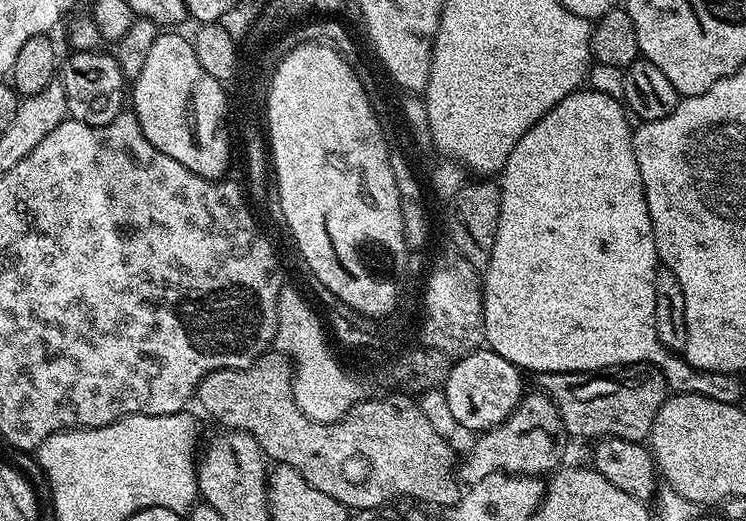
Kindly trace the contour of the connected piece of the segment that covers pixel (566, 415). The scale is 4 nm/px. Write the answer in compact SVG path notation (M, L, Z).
M652 366L647 371L648 377L645 380L636 380L633 384L615 384L612 380L603 380L603 375L600 374L593 375L585 379L588 380L585 384L580 384L582 376L578 372L557 376L548 374L543 377L542 388L556 401L564 423L564 431L569 437L617 436L644 442L651 437L654 418L670 395L668 380L660 373L661 369Z

